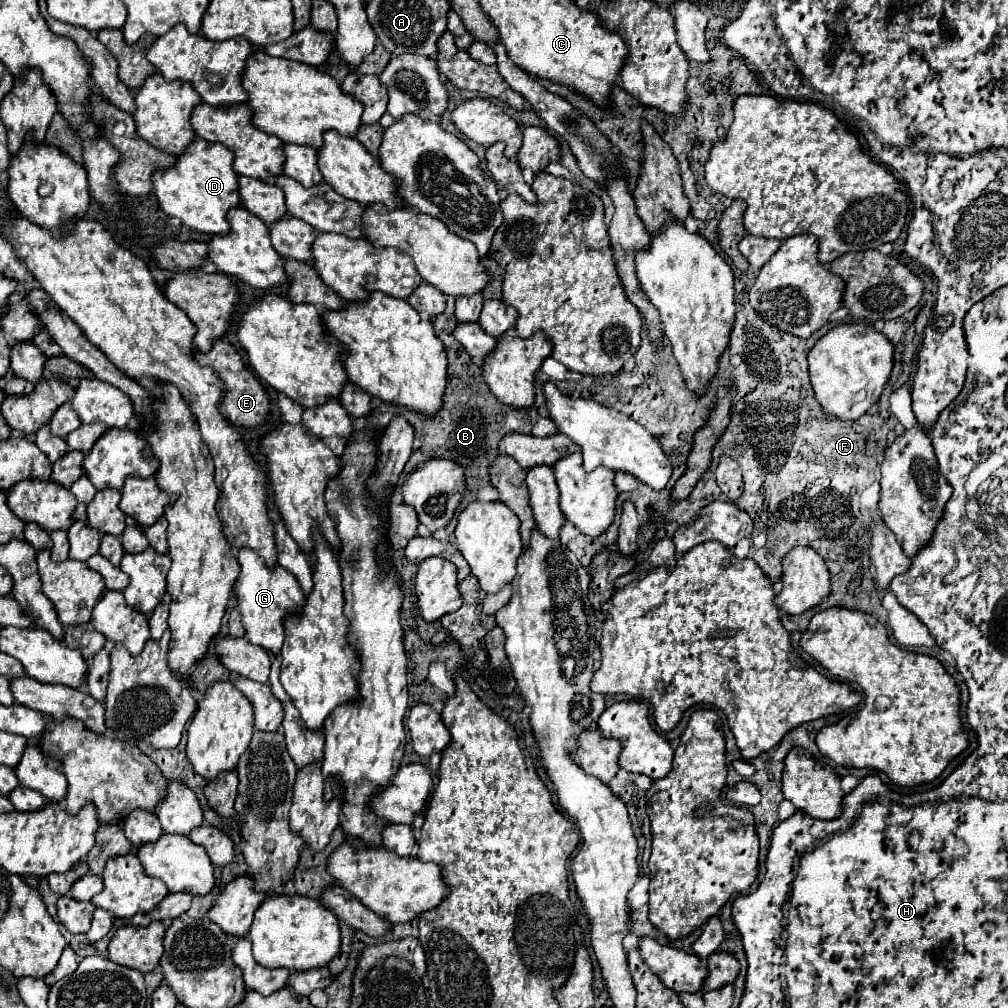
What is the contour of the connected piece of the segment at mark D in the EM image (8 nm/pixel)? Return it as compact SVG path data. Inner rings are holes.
M196 139L186 153L178 157L178 163L172 169L154 177L154 195L158 197L160 209L170 217L178 217L184 225L198 233L226 235L230 231L226 213L240 205L238 173L234 173L232 163L234 153L228 147Z

